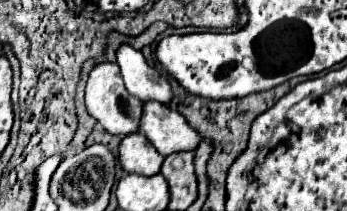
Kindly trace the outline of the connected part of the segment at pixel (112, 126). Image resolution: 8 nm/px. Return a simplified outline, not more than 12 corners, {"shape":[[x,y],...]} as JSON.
{"shape":[[118,64],[90,72],[86,108],[106,132],[138,132],[142,106]]}

